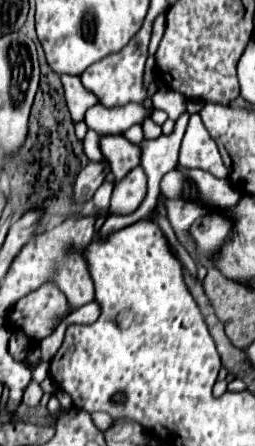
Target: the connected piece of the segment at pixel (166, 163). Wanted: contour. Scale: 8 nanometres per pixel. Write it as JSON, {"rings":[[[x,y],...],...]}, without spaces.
{"rings":[[[184,112],[178,120],[176,120],[176,124],[174,124],[174,130],[172,130],[172,134],[162,134],[162,136],[158,136],[158,138],[154,138],[154,140],[142,140],[138,146],[140,146],[140,166],[142,166],[142,170],[144,170],[144,174],[147,176],[147,194],[145,199],[139,208],[134,211],[132,214],[126,216],[109,216],[104,222],[103,226],[98,232],[98,235],[102,238],[106,238],[110,234],[115,231],[118,231],[134,222],[142,218],[147,218],[150,213],[152,213],[157,207],[157,198],[160,195],[160,188],[158,188],[158,184],[160,184],[160,180],[162,180],[162,176],[166,174],[166,172],[170,172],[170,170],[174,170],[176,166],[178,166],[178,150],[180,150],[180,142],[182,142],[182,136],[184,136],[184,130],[186,130],[186,124],[188,124],[188,118],[190,118],[190,114],[188,112]]]}

